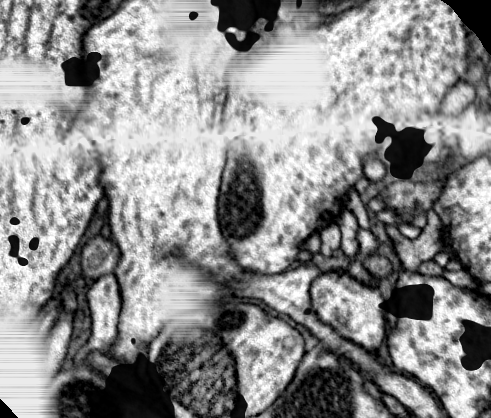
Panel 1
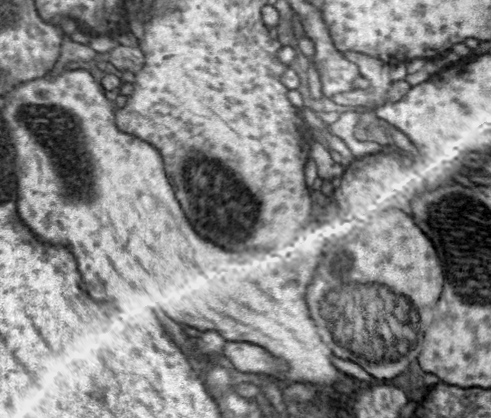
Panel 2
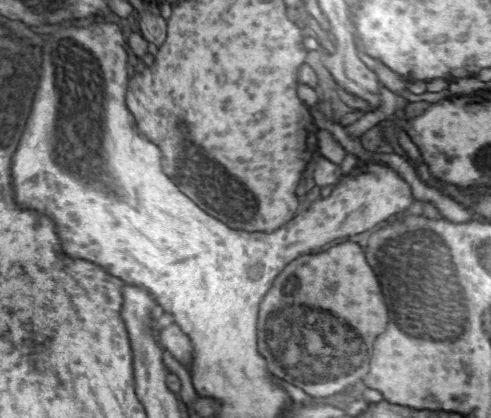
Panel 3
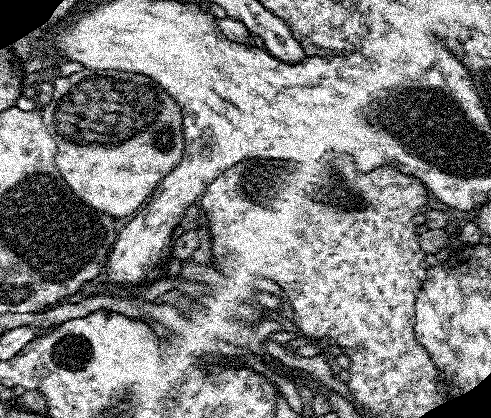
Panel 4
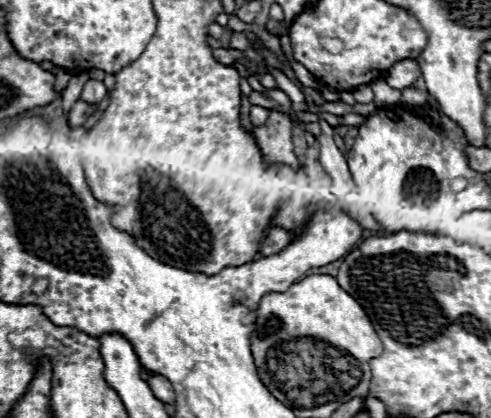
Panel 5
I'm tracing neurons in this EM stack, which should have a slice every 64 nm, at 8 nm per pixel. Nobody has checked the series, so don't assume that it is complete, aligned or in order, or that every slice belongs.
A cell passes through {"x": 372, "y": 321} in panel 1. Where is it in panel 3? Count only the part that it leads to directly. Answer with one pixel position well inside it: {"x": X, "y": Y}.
{"x": 83, "y": 155}

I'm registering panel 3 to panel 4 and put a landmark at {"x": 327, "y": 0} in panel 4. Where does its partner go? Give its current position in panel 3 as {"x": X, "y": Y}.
{"x": 60, "y": 308}

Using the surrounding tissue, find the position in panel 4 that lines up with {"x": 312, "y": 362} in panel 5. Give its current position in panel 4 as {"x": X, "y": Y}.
{"x": 104, "y": 118}

